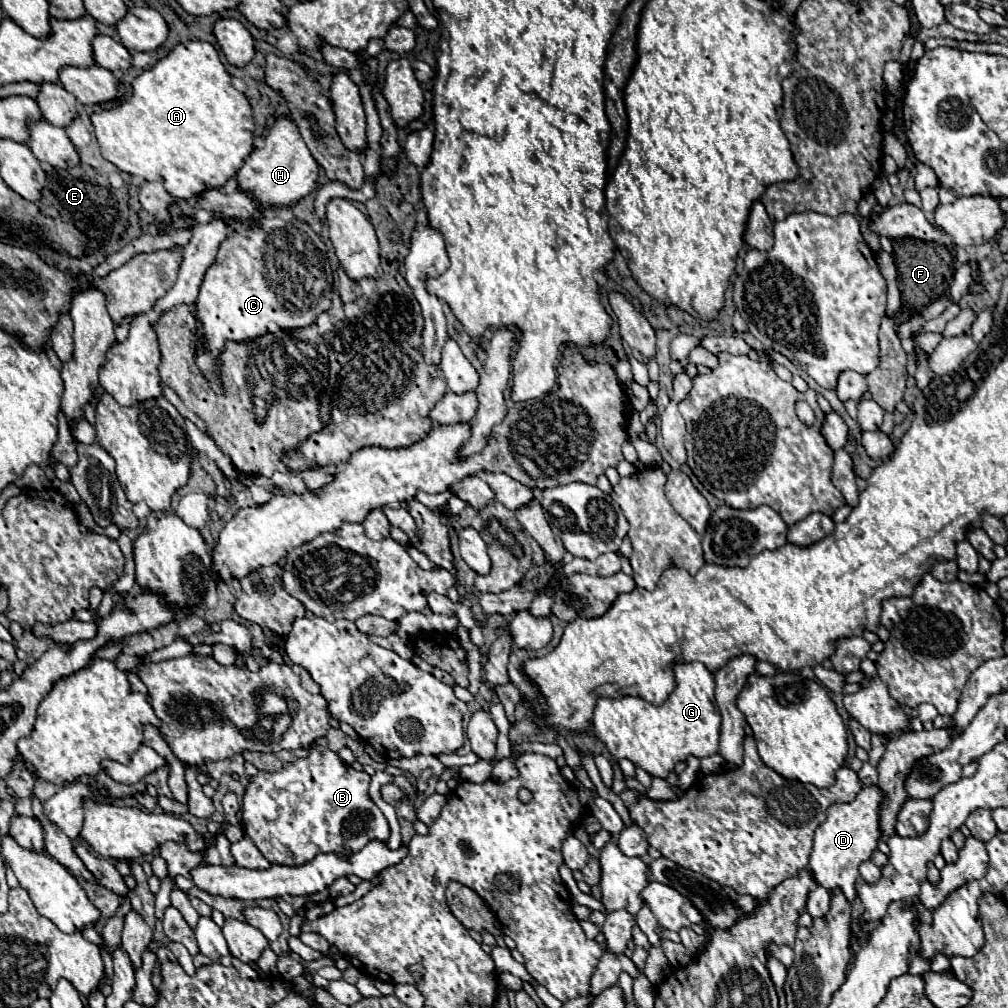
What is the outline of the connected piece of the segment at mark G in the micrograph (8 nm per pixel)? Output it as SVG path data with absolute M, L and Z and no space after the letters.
M679 663L675 665L675 677L677 687L663 705L655 707L639 697L601 697L591 723L591 735L603 741L617 761L629 759L651 777L661 779L667 779L675 765L685 761L689 755L701 759L715 755L719 749L721 713L713 697L713 675L703 663Z

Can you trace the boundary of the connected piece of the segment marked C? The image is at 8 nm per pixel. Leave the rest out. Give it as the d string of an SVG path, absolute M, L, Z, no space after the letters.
M265 215L253 223L253 227L241 223L237 229L221 243L215 263L207 269L205 279L201 283L201 291L195 303L197 317L197 337L201 345L195 351L197 367L203 371L209 387L215 393L221 393L221 367L219 357L225 343L251 343L259 335L275 333L275 331L293 331L315 323L317 315L331 309L331 289L333 275L327 261L327 247L321 237L303 221L295 217L279 217Z

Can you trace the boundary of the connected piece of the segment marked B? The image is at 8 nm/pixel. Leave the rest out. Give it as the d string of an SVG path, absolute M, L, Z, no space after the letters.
M311 745L311 753L305 759L287 763L279 771L259 771L255 777L251 777L241 805L245 833L253 839L267 861L285 865L307 863L319 853L337 851L345 855L345 851L359 851L365 843L369 843L369 839L387 841L389 823L369 797L369 779L371 777L365 771L355 771L351 765L345 765L337 753L329 751L327 747Z

